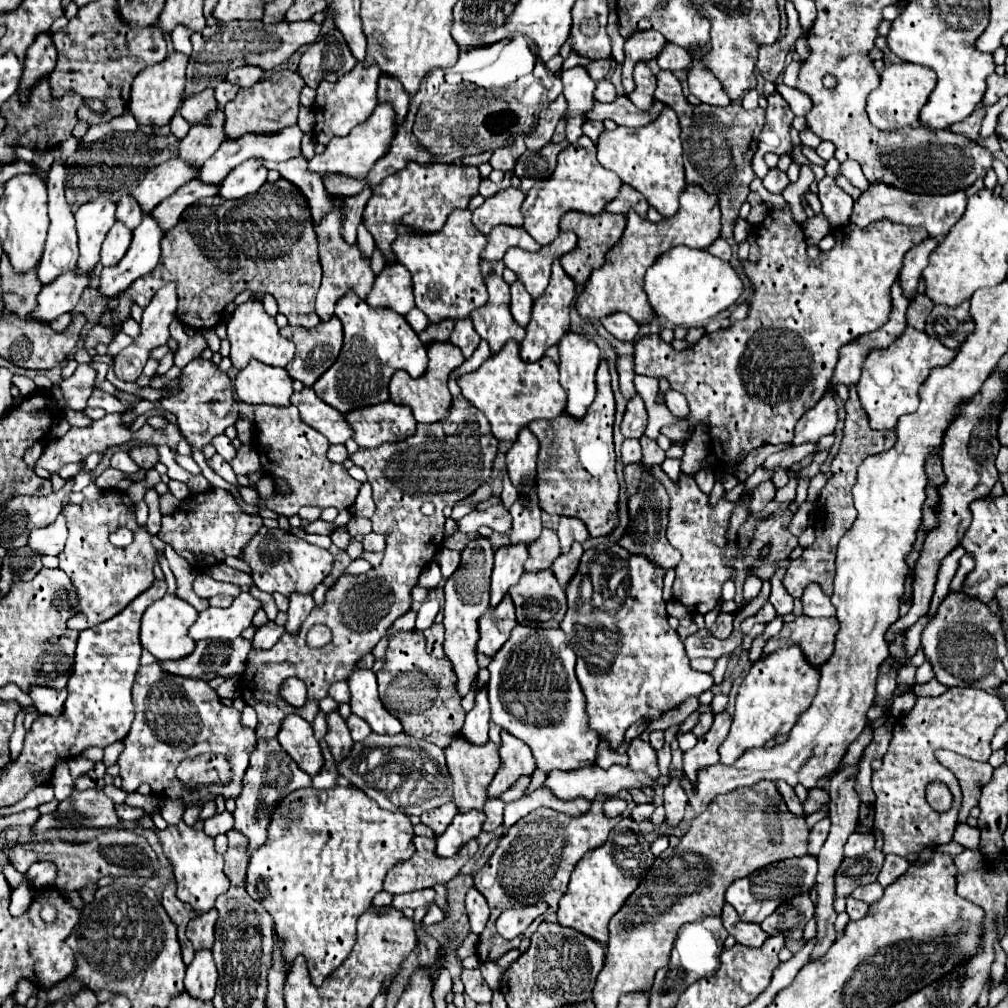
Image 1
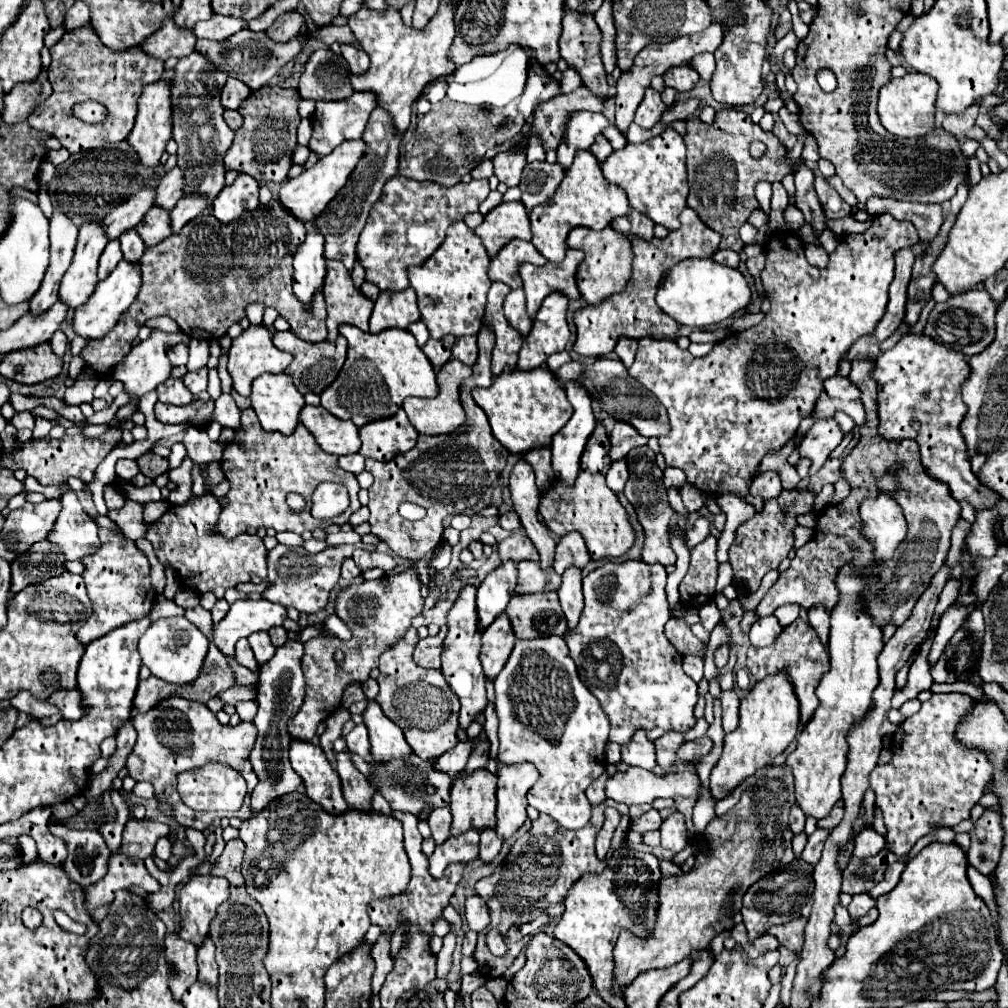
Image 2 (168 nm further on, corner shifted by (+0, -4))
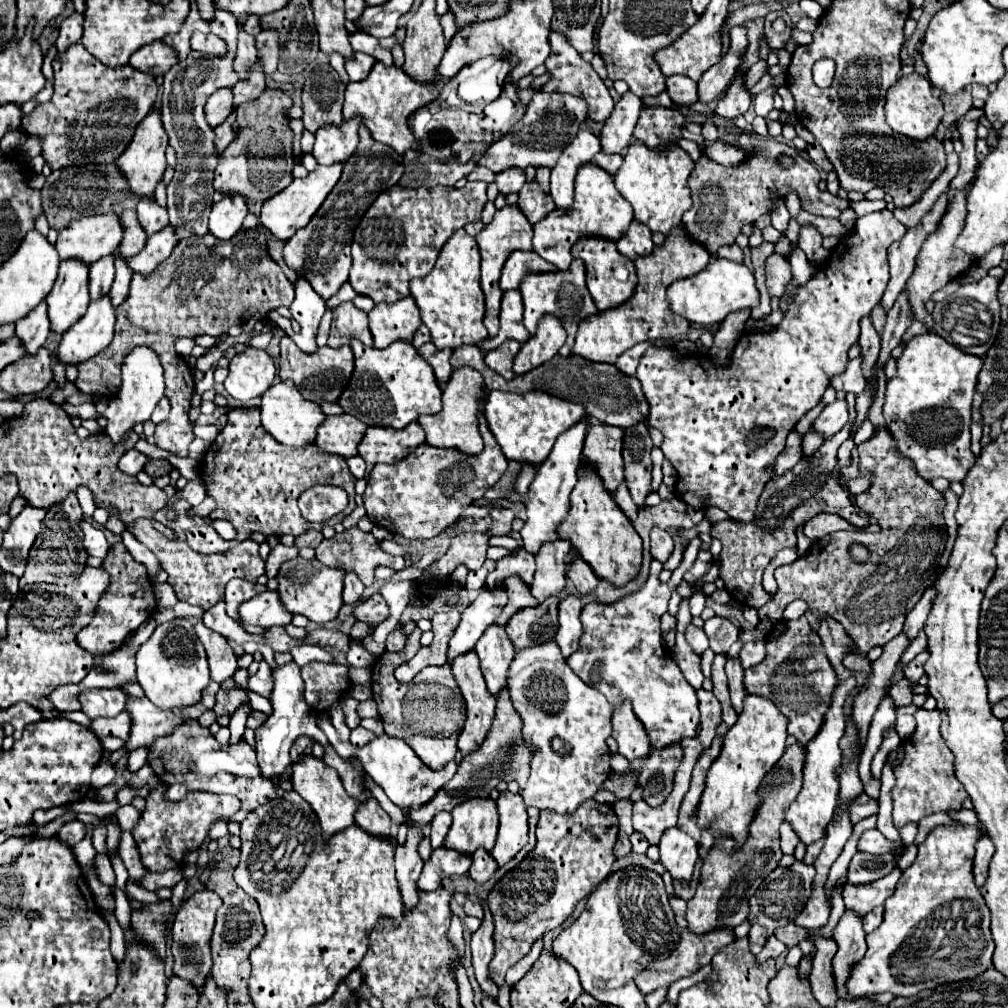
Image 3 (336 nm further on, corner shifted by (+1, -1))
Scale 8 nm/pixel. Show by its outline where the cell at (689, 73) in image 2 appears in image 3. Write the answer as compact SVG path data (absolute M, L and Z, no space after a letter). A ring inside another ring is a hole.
M684 76L666 78L666 92L676 108L690 108L698 102L698 88L696 82Z

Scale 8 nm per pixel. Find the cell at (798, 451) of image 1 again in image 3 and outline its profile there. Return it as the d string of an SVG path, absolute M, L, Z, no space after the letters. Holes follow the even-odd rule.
M834 400L832 404L828 404L822 414L816 418L814 426L816 430L824 436L830 438L832 434L836 434L836 430L840 430L844 424L848 422L848 406L846 400Z

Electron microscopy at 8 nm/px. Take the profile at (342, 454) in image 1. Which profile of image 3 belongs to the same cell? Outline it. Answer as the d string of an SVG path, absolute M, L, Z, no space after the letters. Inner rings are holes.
M360 456L348 458L346 462L348 462L348 466L350 466L350 472L354 474L354 478L364 478L364 476L366 476L366 462L364 462Z

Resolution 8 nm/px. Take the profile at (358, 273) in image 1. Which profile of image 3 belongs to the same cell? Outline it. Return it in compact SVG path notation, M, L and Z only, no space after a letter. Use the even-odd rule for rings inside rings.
M344 302L332 310L332 330L328 338L330 348L348 346L356 338L366 346L372 346L372 334L368 330L368 314L358 310L352 302Z

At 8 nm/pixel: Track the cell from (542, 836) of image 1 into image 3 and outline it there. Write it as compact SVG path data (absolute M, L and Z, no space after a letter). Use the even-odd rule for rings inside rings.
M586 800L578 806L574 814L560 816L552 810L540 812L540 820L536 826L536 848L534 852L520 862L520 866L512 872L508 872L496 888L488 896L488 906L494 914L494 942L496 942L496 958L492 960L492 980L498 986L504 986L504 974L510 966L514 966L520 958L524 958L530 950L530 946L542 938L542 934L558 928L576 908L576 904L586 898L592 888L596 888L610 872L612 864L616 862L614 858L614 842L618 834L618 818L612 810L610 804L598 804L596 800Z

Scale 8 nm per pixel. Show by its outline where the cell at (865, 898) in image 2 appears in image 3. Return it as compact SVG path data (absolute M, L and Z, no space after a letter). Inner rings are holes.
M846 912L832 930L832 940L838 944L838 952L832 960L838 996L844 1000L854 1000L852 996L848 996L846 980L850 978L852 966L866 954L866 934L862 930L862 920L856 918L856 914Z

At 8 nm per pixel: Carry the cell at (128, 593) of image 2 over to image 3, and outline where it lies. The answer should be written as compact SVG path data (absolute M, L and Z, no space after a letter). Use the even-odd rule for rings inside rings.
M116 544L108 552L108 558L104 558L104 570L110 574L110 588L104 598L100 598L94 620L78 634L78 644L92 656L118 650L126 642L126 638L156 610L156 598L146 568L128 554L124 544Z

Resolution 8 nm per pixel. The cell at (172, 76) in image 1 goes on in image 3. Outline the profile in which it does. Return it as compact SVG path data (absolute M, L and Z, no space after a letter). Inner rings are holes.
M152 110L152 114L148 114L148 118L144 122L140 122L140 126L136 128L136 134L134 134L134 140L130 142L130 146L116 160L120 172L128 180L128 190L134 196L154 198L156 184L164 178L164 170L166 170L166 158L164 158L166 146L168 146L168 136L164 134L164 128L160 126L160 112Z

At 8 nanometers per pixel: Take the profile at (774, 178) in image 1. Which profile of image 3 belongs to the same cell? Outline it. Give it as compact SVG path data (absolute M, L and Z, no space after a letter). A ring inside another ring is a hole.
M778 200L778 204L776 204L776 210L772 210L772 226L780 232L780 234L786 234L786 228L788 228L788 220L790 220L790 214L788 214L788 210L786 210L786 206L784 206L784 202L780 202Z

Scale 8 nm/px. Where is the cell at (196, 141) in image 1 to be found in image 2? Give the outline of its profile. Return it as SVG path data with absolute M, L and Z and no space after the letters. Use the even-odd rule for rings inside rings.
M173 167L169 173L165 173L157 185L157 205L165 205L165 209L173 209L175 203L185 195L187 179L185 169Z

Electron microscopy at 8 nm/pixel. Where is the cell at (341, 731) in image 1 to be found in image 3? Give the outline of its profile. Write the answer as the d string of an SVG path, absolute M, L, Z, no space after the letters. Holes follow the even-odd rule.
M372 798L368 806L358 806L356 812L356 826L360 826L364 832L380 838L390 836L390 816L382 810L382 806Z

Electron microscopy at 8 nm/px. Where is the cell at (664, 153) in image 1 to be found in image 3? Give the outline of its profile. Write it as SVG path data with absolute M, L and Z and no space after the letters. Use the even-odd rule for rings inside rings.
M634 142L628 146L624 164L614 176L614 184L622 198L630 202L634 208L634 218L640 224L646 224L652 232L660 232L664 236L670 234L672 228L680 226L682 214L692 208L688 176L694 170L694 162L680 146L670 146L666 150L648 150Z

